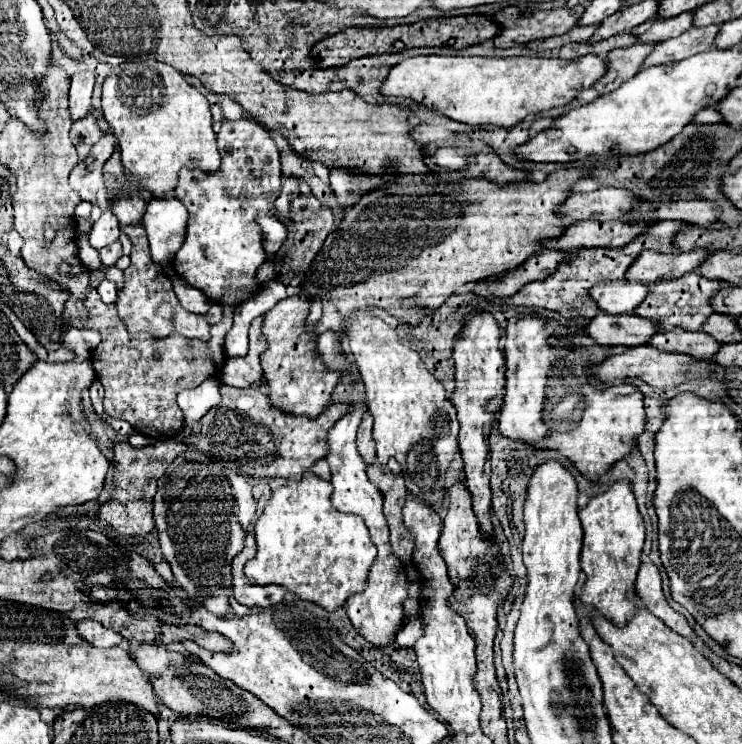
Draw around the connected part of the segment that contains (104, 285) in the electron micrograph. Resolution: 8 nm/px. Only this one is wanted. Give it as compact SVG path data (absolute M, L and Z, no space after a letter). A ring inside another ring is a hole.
M103 280L103 282L99 284L97 292L101 294L101 300L103 300L105 304L111 304L111 302L117 300L117 284L111 282L111 280Z

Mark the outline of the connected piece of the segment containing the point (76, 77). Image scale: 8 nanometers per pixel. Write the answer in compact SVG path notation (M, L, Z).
M79 70L71 78L71 90L69 90L69 110L71 118L79 120L87 110L91 108L91 94L93 94L95 74L91 70Z

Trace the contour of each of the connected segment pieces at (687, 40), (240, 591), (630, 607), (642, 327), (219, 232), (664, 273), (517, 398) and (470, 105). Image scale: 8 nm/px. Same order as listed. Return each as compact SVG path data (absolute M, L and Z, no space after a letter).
M709 24L709 26L693 26L691 30L669 38L661 42L649 56L645 66L657 66L667 62L679 62L683 58L689 58L697 52L703 52L713 46L715 36L719 34L721 24Z
M251 544L251 546L245 546L235 558L233 558L233 594L235 594L235 600L239 604L245 604L245 606L261 606L261 608L267 608L267 606L273 606L277 602L281 602L285 598L285 588L283 586L277 586L277 584L265 584L265 586L259 586L259 584L249 584L245 580L245 574L243 574L243 566L247 560L251 560L255 556L255 550L257 546Z
M627 478L615 480L607 492L593 496L589 504L579 510L579 520L585 534L581 568L587 574L587 582L579 600L593 604L605 618L621 626L635 612L635 578L641 564L641 548L645 542L645 526L637 510L631 482Z
M599 312L587 326L587 334L595 338L597 344L623 344L639 346L647 344L649 338L659 330L651 318L639 318L635 314L607 314Z
M251 118L223 120L217 132L217 144L221 154L219 170L215 172L203 172L199 168L179 170L175 198L179 198L189 210L189 228L183 246L173 258L173 268L179 278L183 278L189 286L199 288L211 302L235 308L241 302L249 300L261 288L261 282L257 280L257 270L267 260L267 254L263 250L263 238L255 222L255 216L259 212L267 216L275 214L273 202L281 192L281 162L279 150L269 130Z
M643 250L637 260L631 264L631 270L627 272L627 280L631 282L659 282L663 278L679 278L687 272L697 270L705 260L709 252L689 250L689 252L675 252L675 254L663 254L655 250Z
M525 316L519 320L509 320L505 328L505 358L507 358L507 384L505 398L499 412L499 432L507 438L519 438L537 448L561 450L575 468L589 480L599 480L603 472L611 468L613 462L625 458L631 450L631 440L643 432L645 412L643 394L635 384L617 384L599 390L589 382L589 348L585 346L563 346L551 344L553 340L565 340L569 326L561 326L553 318Z
M595 54L561 60L537 56L413 56L395 64L381 86L383 96L405 96L423 102L457 122L511 128L531 112L569 104L577 92L591 88L607 72L607 60Z

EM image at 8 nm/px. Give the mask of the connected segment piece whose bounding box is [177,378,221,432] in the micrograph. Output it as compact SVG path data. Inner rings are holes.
M207 378L205 382L201 382L201 386L195 386L191 390L183 390L177 398L179 408L185 414L185 430L183 432L191 432L197 430L197 420L211 408L219 404L219 386L221 382L215 378Z

